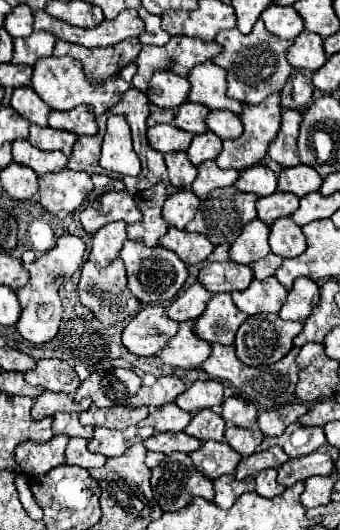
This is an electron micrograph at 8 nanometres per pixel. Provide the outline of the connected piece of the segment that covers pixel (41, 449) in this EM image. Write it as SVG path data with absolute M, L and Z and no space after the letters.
M54 436L50 442L44 444L24 442L16 448L16 462L28 476L36 478L64 464L66 444L68 444L68 436Z

